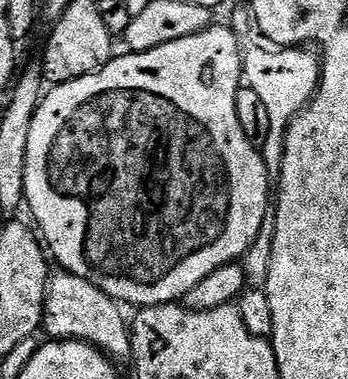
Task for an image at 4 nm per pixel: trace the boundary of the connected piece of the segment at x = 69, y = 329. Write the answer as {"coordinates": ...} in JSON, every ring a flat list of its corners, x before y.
{"coordinates":[[58,271,51,276,46,292,44,333,47,338,60,341,87,341,111,359,129,358,132,353,130,329,128,317,122,314,122,309,119,302,97,289,91,281,77,277,75,273]]}

